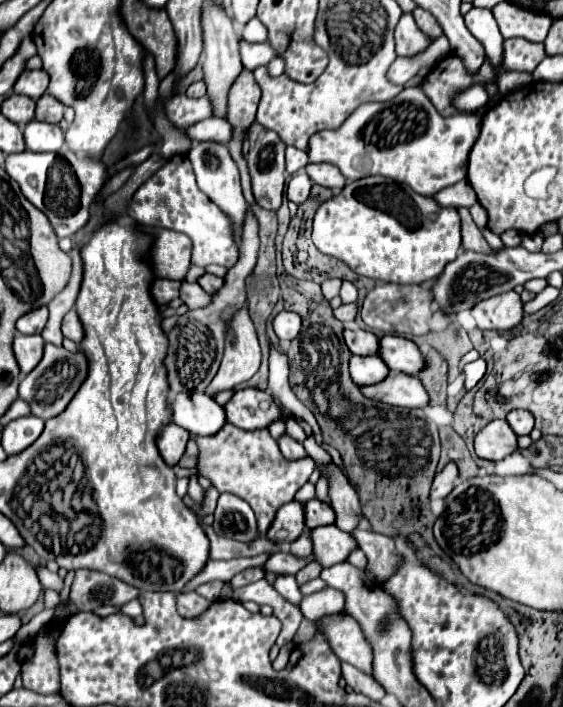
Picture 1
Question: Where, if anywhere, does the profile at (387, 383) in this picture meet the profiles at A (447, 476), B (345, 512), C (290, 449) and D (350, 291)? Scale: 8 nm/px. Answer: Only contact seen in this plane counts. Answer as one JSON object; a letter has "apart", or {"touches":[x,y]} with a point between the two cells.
{"A":"apart","B":"apart","C":"apart","D":"apart"}

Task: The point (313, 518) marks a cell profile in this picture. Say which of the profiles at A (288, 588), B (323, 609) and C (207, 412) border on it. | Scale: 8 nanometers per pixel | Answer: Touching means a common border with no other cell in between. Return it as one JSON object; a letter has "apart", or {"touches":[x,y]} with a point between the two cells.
{"A":"apart","B":"apart","C":"apart"}

